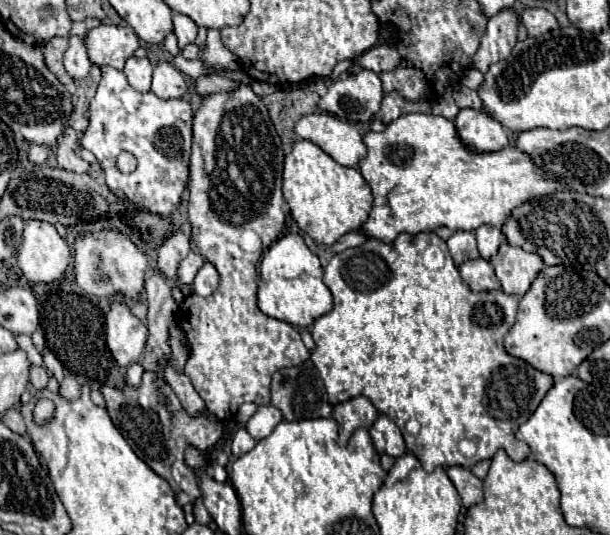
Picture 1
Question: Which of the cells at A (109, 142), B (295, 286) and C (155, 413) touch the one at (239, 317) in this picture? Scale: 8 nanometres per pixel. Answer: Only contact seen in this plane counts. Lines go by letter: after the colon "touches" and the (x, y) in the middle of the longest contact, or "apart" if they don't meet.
A: touches (191, 149)
B: touches (257, 288)
C: touches (211, 416)

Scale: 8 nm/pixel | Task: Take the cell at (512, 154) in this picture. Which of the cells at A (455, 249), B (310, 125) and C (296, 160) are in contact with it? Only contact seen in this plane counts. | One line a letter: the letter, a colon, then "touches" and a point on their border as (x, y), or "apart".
A: touches (464, 230)
B: touches (366, 150)
C: touches (371, 193)

